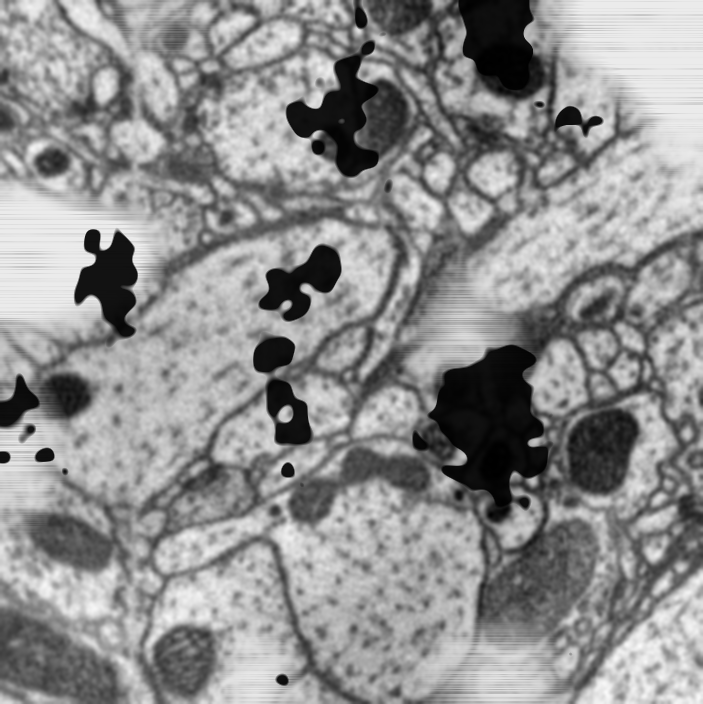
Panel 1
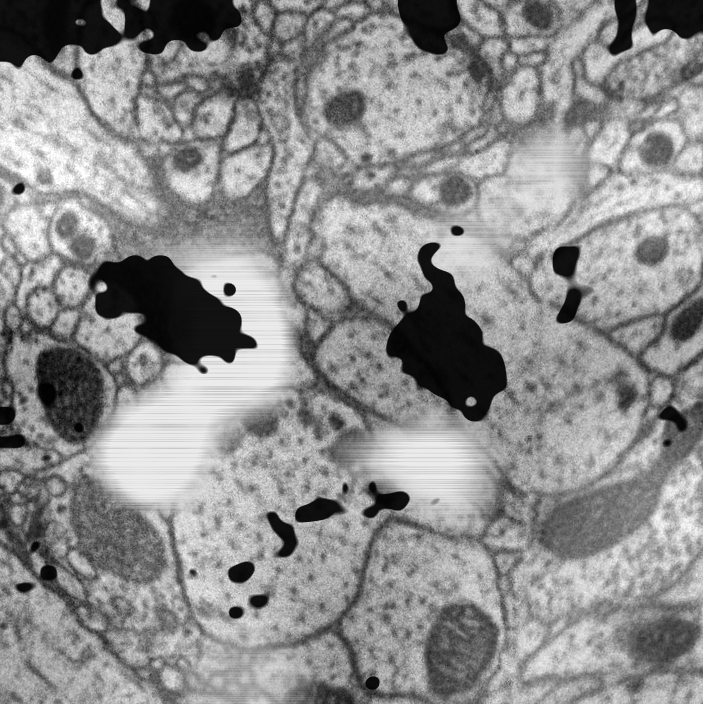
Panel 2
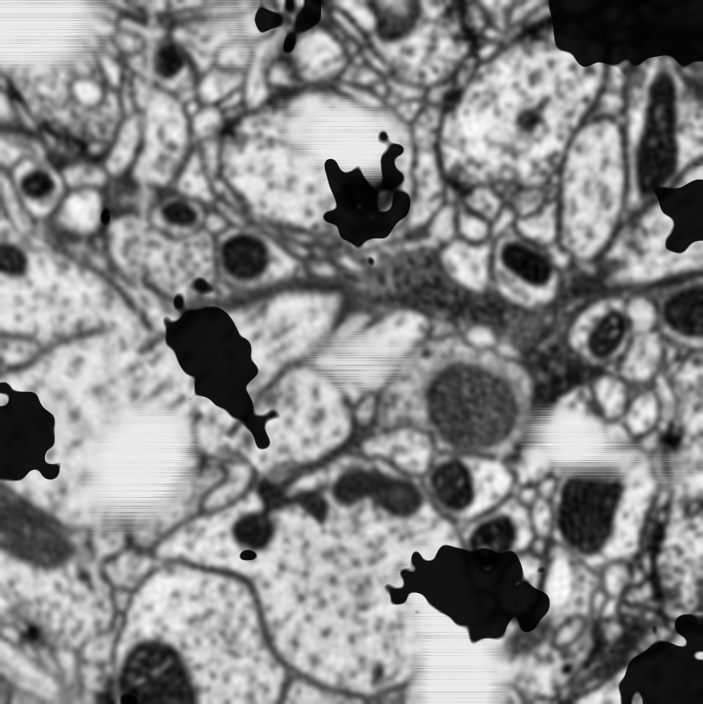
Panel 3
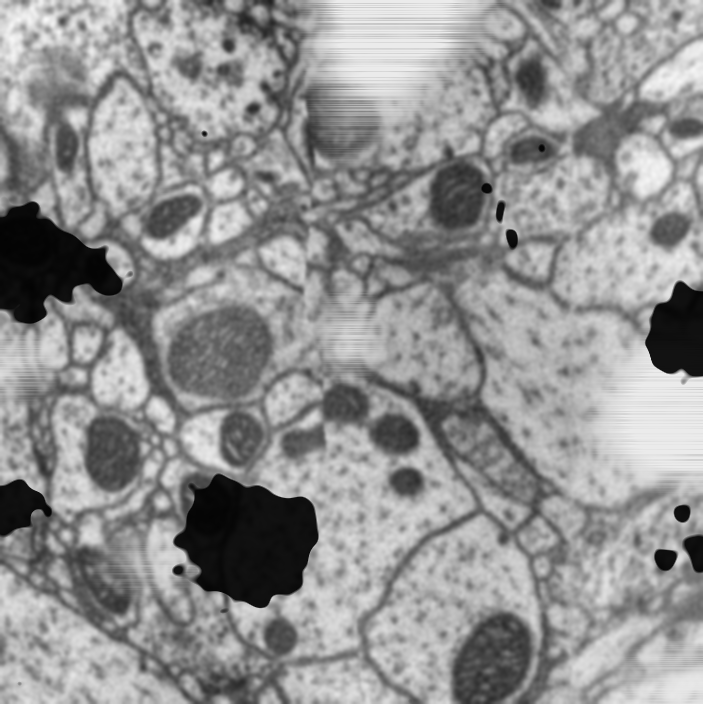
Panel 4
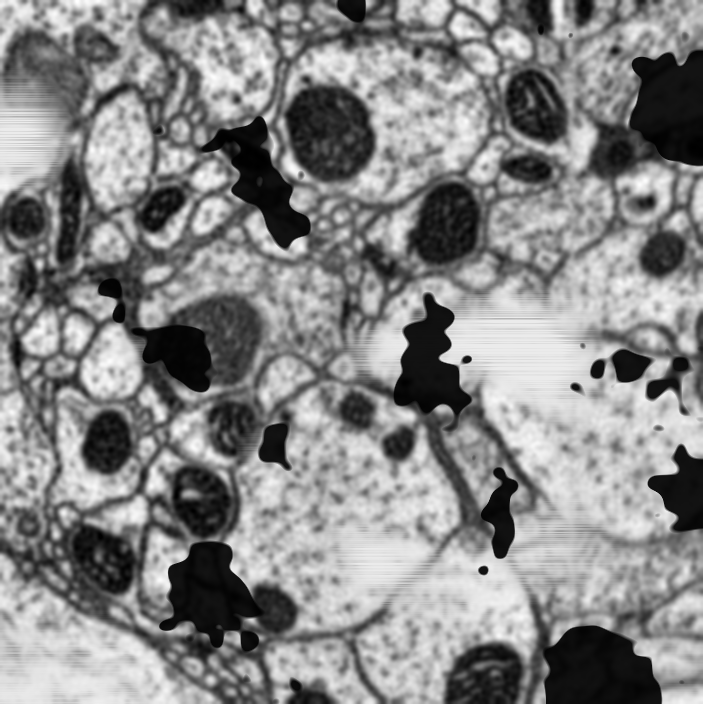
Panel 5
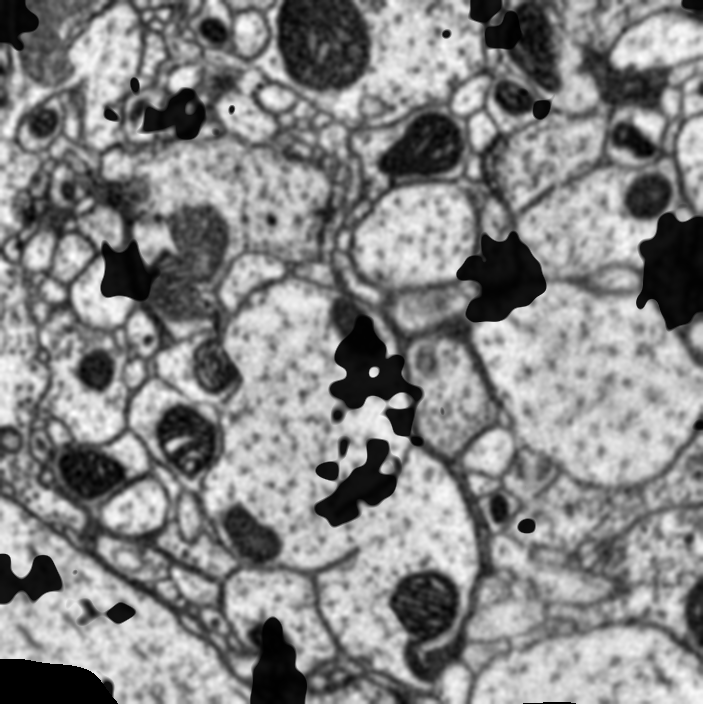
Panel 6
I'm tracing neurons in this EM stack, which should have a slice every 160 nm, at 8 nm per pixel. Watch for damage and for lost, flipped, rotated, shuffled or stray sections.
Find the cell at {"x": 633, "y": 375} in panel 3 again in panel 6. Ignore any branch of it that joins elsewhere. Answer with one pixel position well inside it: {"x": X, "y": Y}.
{"x": 104, "y": 227}

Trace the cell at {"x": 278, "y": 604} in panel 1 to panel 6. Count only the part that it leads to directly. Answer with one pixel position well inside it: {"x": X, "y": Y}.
{"x": 399, "y": 569}

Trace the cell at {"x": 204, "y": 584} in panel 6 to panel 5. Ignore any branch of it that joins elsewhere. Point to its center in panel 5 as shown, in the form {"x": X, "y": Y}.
{"x": 247, "y": 669}

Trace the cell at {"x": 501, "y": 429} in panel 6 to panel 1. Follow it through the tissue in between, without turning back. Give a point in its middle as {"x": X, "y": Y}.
{"x": 300, "y": 462}

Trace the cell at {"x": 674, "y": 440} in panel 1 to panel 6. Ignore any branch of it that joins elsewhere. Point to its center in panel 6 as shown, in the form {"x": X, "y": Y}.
{"x": 86, "y": 392}

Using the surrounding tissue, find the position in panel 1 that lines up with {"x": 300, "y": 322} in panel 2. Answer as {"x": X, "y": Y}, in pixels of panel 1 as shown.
{"x": 376, "y": 365}

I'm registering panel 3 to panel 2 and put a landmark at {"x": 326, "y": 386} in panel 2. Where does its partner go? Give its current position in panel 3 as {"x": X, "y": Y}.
{"x": 340, "y": 461}

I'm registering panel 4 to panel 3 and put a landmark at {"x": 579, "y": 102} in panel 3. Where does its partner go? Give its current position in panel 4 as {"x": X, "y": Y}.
{"x": 142, "y": 44}

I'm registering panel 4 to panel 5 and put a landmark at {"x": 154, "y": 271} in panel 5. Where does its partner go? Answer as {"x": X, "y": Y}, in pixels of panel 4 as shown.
{"x": 155, "y": 285}

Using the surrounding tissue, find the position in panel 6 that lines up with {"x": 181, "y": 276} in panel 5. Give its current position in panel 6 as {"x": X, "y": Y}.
{"x": 167, "y": 170}

